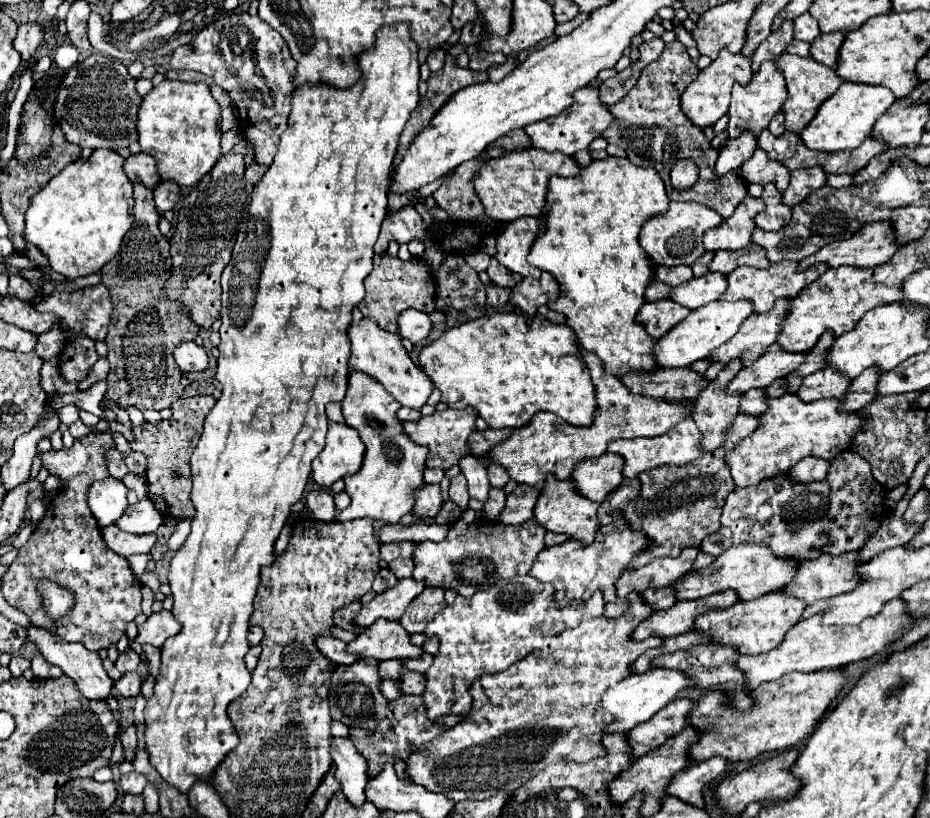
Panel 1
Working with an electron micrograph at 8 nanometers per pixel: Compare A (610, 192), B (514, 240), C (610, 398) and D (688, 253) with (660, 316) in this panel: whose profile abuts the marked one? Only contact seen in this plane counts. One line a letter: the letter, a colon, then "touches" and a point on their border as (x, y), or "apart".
A: touches (644, 324)
B: apart
C: apart
D: apart

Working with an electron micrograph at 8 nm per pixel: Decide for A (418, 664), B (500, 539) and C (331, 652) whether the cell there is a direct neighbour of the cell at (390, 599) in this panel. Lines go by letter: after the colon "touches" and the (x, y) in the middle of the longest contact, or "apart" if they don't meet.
A: apart
B: touches (419, 580)
C: apart

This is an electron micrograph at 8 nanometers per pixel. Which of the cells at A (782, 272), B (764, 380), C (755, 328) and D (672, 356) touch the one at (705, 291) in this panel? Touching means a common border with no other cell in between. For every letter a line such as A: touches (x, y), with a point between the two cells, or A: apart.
A: touches (727, 286)
B: apart
C: apart
D: touches (706, 304)

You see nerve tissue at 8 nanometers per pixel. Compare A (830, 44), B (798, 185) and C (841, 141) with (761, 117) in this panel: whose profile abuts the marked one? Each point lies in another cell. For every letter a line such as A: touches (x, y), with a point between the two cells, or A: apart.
A: apart
B: apart
C: apart

